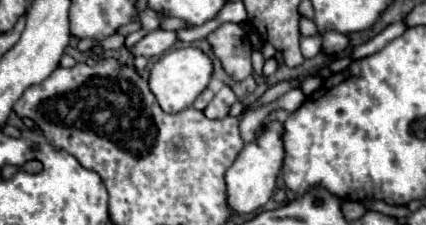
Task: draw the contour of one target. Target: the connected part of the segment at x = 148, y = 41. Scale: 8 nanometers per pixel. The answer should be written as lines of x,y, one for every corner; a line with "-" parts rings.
156,29
152,33
148,33
142,41
138,41
136,45
132,45
128,51
132,57
158,57
164,51
168,51
174,43
178,41
176,31
162,31

